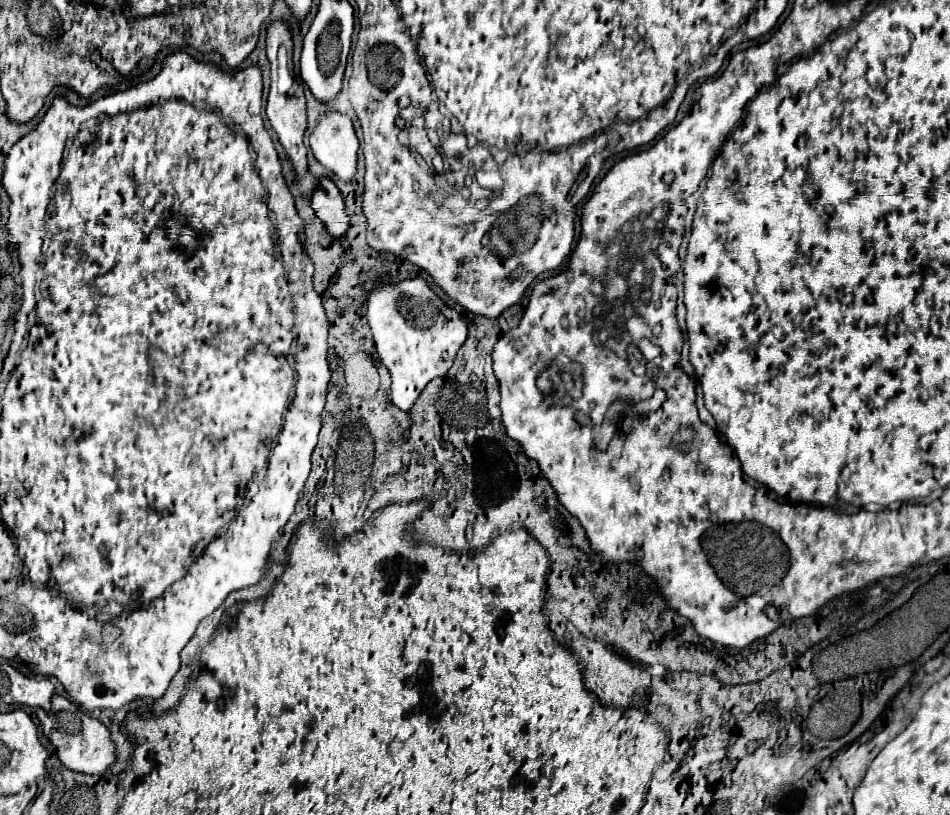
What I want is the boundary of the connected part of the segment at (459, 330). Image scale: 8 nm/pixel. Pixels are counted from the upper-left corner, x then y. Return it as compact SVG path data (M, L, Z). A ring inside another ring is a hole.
M388 277L378 283L368 297L368 323L374 335L380 361L392 377L392 403L410 411L420 391L436 377L446 377L458 349L468 339L468 325L458 311L446 307L422 277L392 285Z

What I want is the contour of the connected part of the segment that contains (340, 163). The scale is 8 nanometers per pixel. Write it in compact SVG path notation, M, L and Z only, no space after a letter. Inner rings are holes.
M328 109L310 135L310 149L330 179L352 183L356 175L358 139L348 115Z

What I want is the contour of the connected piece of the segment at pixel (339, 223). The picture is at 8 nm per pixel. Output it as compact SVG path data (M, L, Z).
M328 177L320 179L316 195L312 197L312 209L332 237L340 239L346 235L350 227L350 217L344 211L344 197Z

